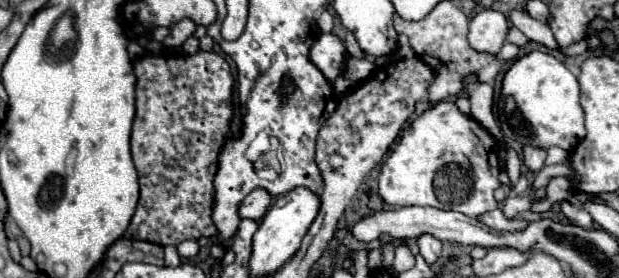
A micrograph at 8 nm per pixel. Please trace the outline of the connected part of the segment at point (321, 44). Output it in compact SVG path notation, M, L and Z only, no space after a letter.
M321 34L311 48L311 62L325 72L325 78L333 82L343 68L345 62L345 48L343 42L335 34Z

